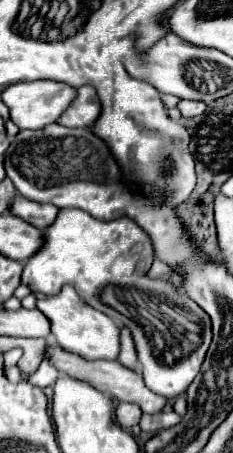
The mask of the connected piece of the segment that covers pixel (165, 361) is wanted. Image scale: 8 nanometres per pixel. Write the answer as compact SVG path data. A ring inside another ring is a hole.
M66 208L60 210L56 222L44 230L44 240L44 248L24 264L22 284L26 284L32 292L42 292L48 296L58 294L64 284L74 286L84 302L108 314L112 320L124 324L132 332L138 360L142 364L144 382L150 390L166 398L176 398L186 392L186 388L200 372L206 350L210 346L212 322L208 314L200 306L196 306L196 302L192 302L192 298L188 298L180 286L172 286L172 282L164 278L148 278L148 270L154 260L154 248L148 234L130 218L104 222L92 218L84 210ZM106 290L114 294L110 300L104 298Z

